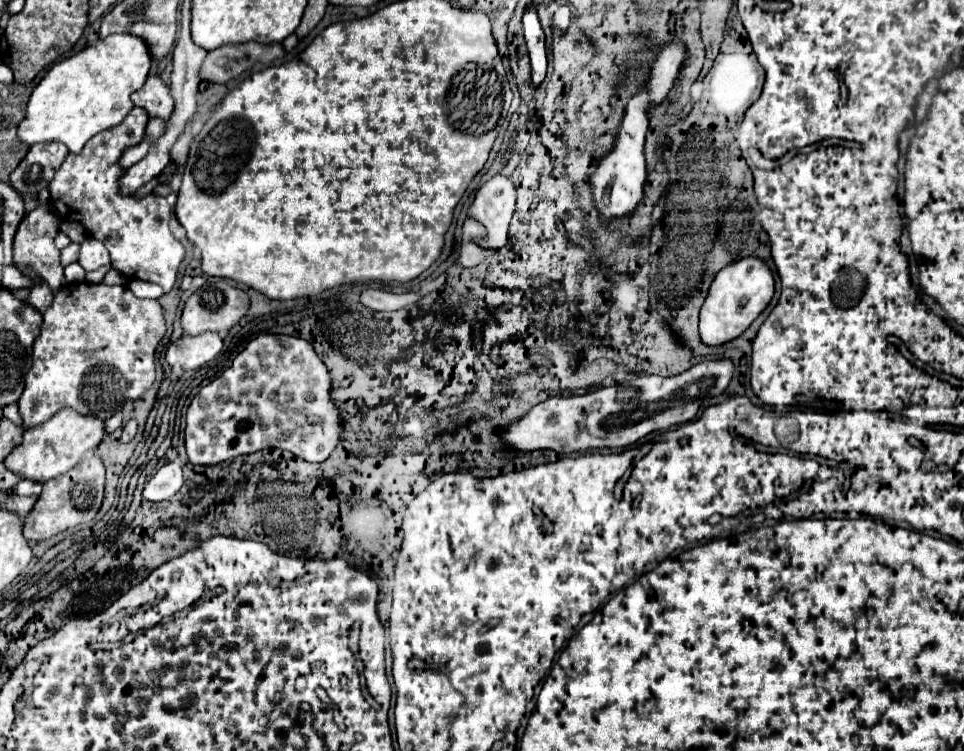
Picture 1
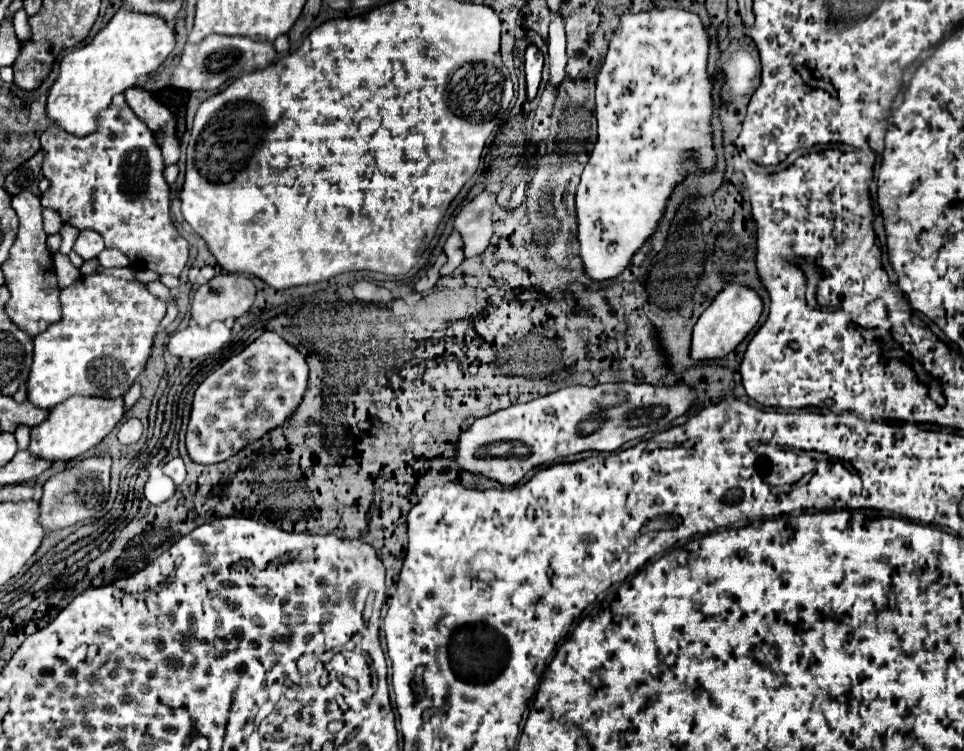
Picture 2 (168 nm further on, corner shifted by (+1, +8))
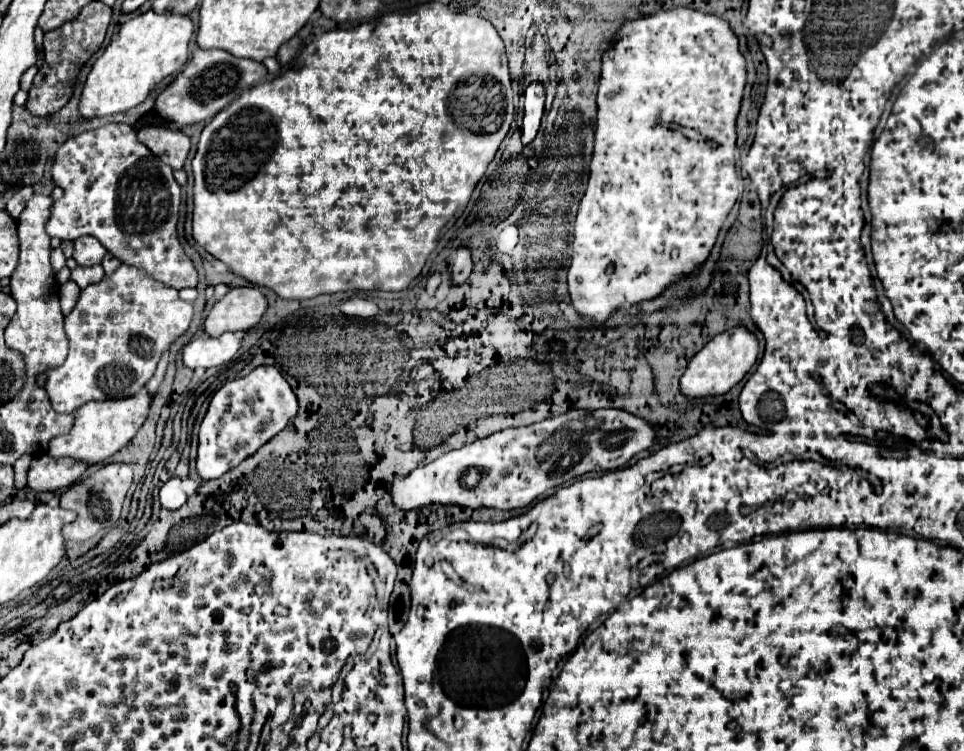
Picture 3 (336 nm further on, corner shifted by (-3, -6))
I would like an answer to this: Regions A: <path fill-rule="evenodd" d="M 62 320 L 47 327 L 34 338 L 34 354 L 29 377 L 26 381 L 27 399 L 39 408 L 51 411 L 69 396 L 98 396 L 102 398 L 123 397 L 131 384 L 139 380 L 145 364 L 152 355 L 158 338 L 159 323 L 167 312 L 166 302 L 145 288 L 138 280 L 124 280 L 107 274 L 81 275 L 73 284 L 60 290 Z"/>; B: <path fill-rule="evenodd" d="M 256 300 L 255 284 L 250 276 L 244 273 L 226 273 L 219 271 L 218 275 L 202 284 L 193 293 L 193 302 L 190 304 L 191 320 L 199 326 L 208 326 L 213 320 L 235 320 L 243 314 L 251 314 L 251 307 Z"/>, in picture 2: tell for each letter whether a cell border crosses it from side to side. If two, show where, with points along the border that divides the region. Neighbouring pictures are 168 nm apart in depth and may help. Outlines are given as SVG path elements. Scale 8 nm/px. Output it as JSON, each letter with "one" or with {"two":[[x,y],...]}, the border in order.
{"A":"one","B":"one"}

